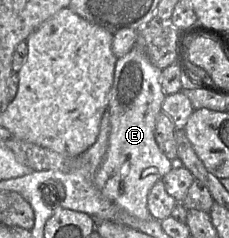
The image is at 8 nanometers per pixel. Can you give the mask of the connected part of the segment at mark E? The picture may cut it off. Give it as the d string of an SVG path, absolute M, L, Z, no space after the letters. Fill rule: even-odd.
M136 45L126 55L117 59L108 101L110 115L108 147L95 174L95 185L105 198L143 220L152 218L147 208L150 189L174 166L174 162L160 150L155 138L156 118L162 111L162 102L166 96L161 86L161 72L162 70L155 67Z

